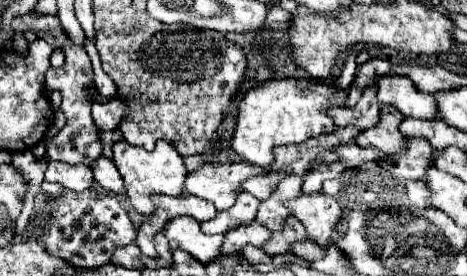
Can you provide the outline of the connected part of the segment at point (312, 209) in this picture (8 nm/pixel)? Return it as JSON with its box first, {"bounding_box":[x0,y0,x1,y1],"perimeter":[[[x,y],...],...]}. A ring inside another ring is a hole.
{"bounding_box":[287,194,339,246],"perimeter":[[[303,194],[295,200],[287,202],[289,212],[303,222],[309,240],[317,242],[319,246],[327,246],[335,232],[335,224],[339,220],[339,204],[335,198],[325,194]]]}

